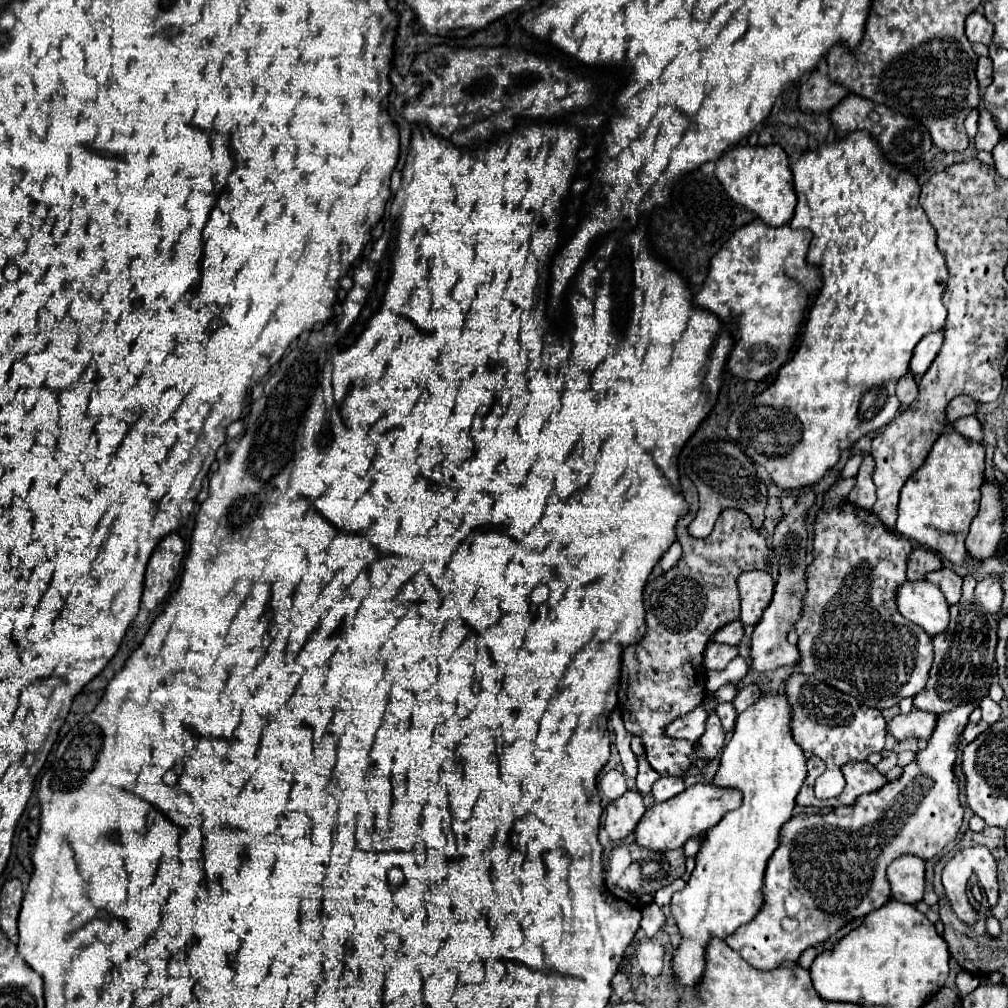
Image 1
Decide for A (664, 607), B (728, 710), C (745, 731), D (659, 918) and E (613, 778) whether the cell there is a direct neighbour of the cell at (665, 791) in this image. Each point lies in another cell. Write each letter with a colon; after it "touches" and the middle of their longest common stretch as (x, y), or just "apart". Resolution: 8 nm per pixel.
A: touches (672, 775)
B: apart
C: apart
D: apart
E: apart

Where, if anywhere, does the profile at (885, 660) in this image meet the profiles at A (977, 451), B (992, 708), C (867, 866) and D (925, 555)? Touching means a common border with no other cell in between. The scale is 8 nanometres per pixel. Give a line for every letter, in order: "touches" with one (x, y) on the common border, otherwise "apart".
A: touches (905, 537)
B: apart
C: apart
D: touches (907, 563)

